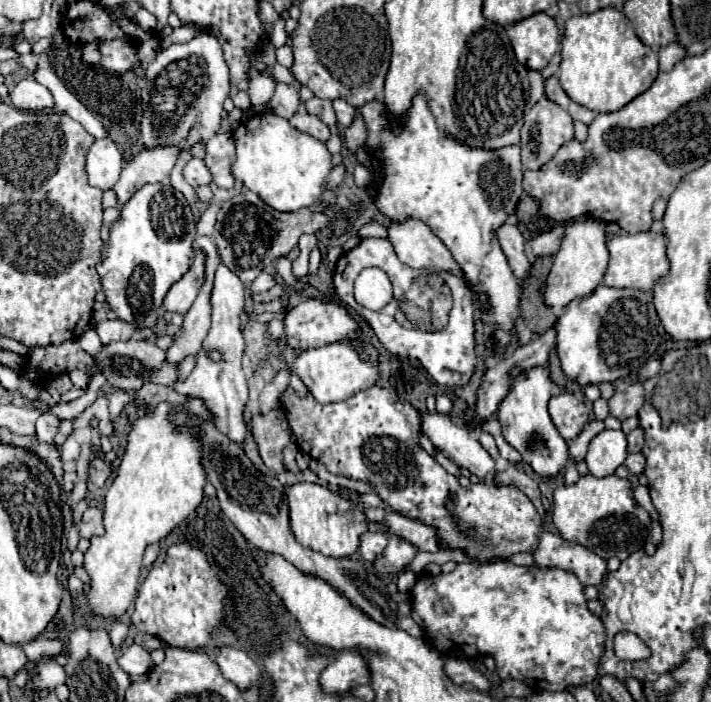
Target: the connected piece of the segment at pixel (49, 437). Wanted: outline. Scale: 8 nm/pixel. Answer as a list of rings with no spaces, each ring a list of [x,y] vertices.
[[[43,413],[39,419],[37,419],[37,437],[41,441],[53,441],[55,433],[59,429],[59,419],[51,413]]]

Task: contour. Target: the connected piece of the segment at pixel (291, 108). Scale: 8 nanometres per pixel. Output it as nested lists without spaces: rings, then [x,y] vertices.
[[[278,83],[273,99],[269,101],[269,109],[281,117],[291,117],[299,107],[299,93],[294,87],[287,87],[287,84]]]

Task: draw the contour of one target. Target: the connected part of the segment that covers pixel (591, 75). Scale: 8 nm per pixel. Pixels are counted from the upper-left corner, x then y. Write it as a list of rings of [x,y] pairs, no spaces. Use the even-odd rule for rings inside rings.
[[[613,7],[599,9],[591,15],[571,17],[565,23],[561,45],[561,87],[575,103],[597,113],[623,109],[635,97],[645,93],[659,73],[657,53],[641,43],[631,21]]]

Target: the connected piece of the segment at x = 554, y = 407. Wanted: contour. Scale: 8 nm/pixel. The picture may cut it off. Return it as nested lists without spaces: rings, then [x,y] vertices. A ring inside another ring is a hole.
[[[561,393],[551,397],[549,415],[565,441],[575,439],[583,429],[583,425],[589,421],[589,411],[585,403],[571,393]]]

